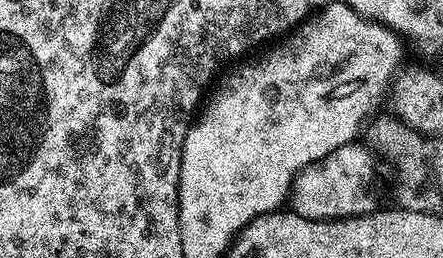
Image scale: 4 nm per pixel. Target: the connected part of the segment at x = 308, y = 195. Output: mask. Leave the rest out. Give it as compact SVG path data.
M351 143L332 151L323 161L316 161L295 175L288 198L289 208L313 221L335 221L338 217L373 213L376 208L374 161L375 154L362 143Z

